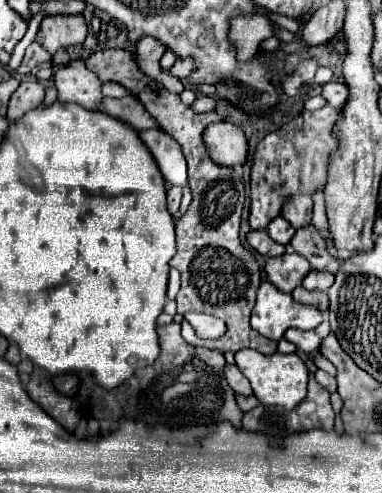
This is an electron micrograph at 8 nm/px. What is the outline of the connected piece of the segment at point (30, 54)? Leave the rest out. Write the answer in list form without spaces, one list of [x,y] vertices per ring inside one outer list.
[[[32,42],[28,48],[26,48],[26,56],[24,56],[24,60],[22,60],[22,64],[20,64],[20,68],[16,70],[18,74],[28,74],[32,68],[36,68],[38,64],[42,64],[42,62],[50,62],[50,54],[48,52],[44,52],[44,48],[40,46],[40,44],[36,44],[36,42]]]

